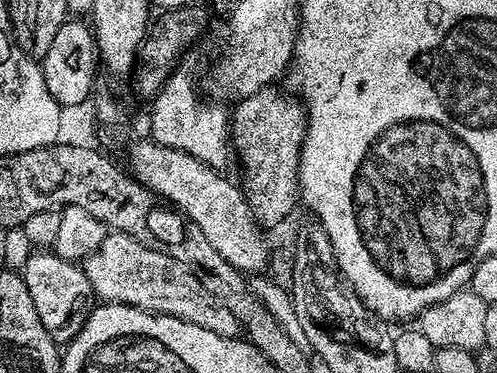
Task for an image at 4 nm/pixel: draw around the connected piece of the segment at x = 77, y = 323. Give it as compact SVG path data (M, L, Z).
M35 252L24 266L21 273L29 288L29 296L33 296L33 304L37 308L37 316L41 316L41 324L45 324L45 332L57 344L72 342L81 332L87 315L93 309L95 293L91 281L82 265L65 260L53 252Z

